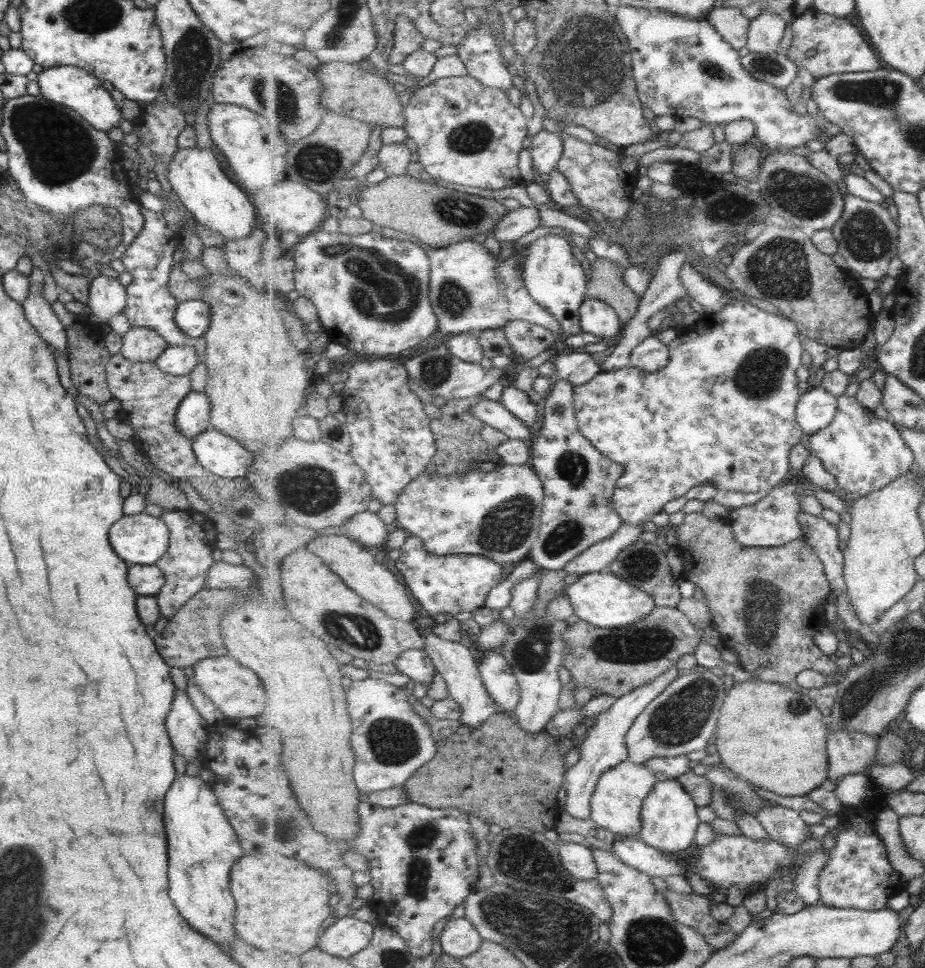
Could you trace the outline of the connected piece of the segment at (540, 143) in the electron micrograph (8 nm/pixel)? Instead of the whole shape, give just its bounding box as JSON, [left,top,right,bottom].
[529,128,564,174]

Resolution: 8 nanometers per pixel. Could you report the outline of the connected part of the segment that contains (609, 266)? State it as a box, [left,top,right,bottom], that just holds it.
[587,258,642,324]

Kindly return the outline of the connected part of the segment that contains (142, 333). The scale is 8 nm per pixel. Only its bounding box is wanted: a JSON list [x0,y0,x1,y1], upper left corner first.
[118,326,168,362]

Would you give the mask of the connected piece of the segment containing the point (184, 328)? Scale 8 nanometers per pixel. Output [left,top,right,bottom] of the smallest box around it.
[173,299,209,338]

